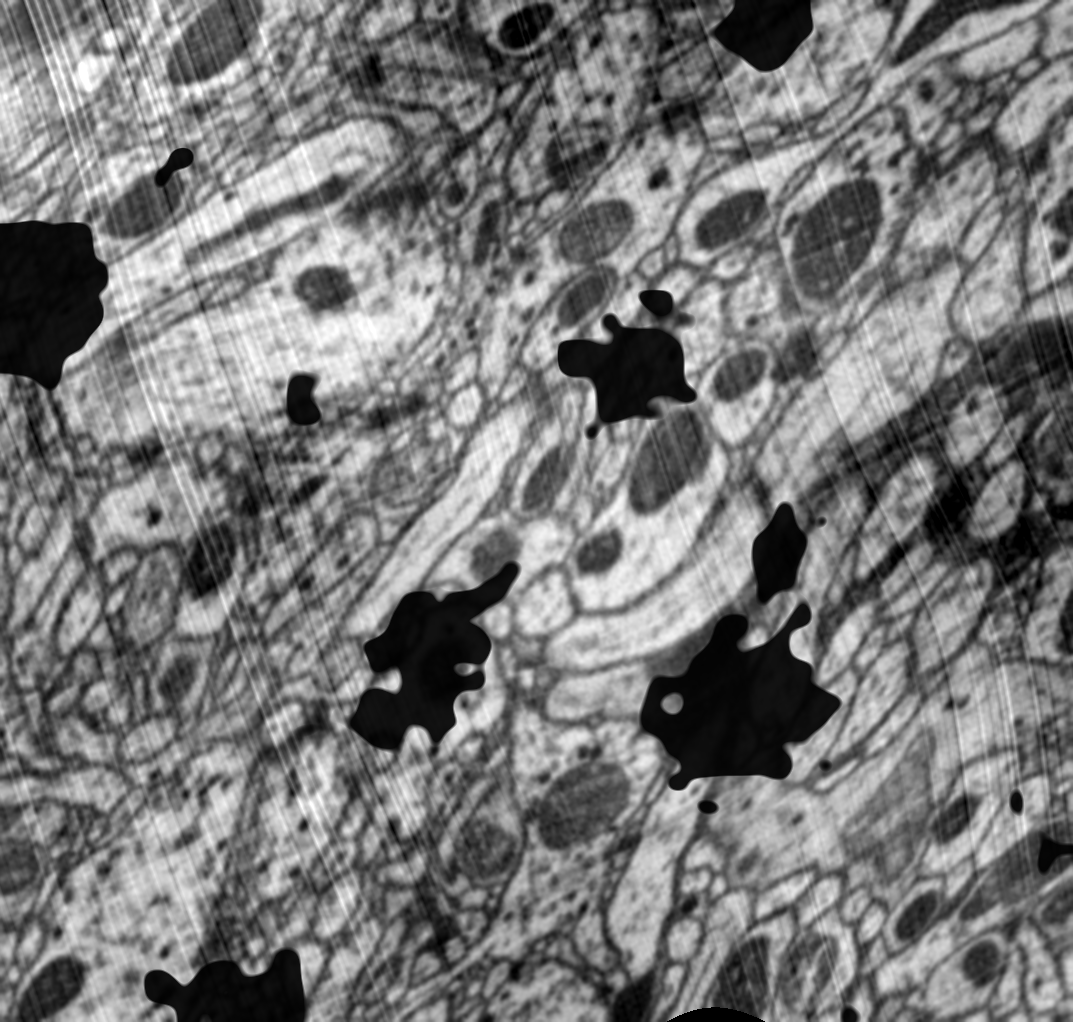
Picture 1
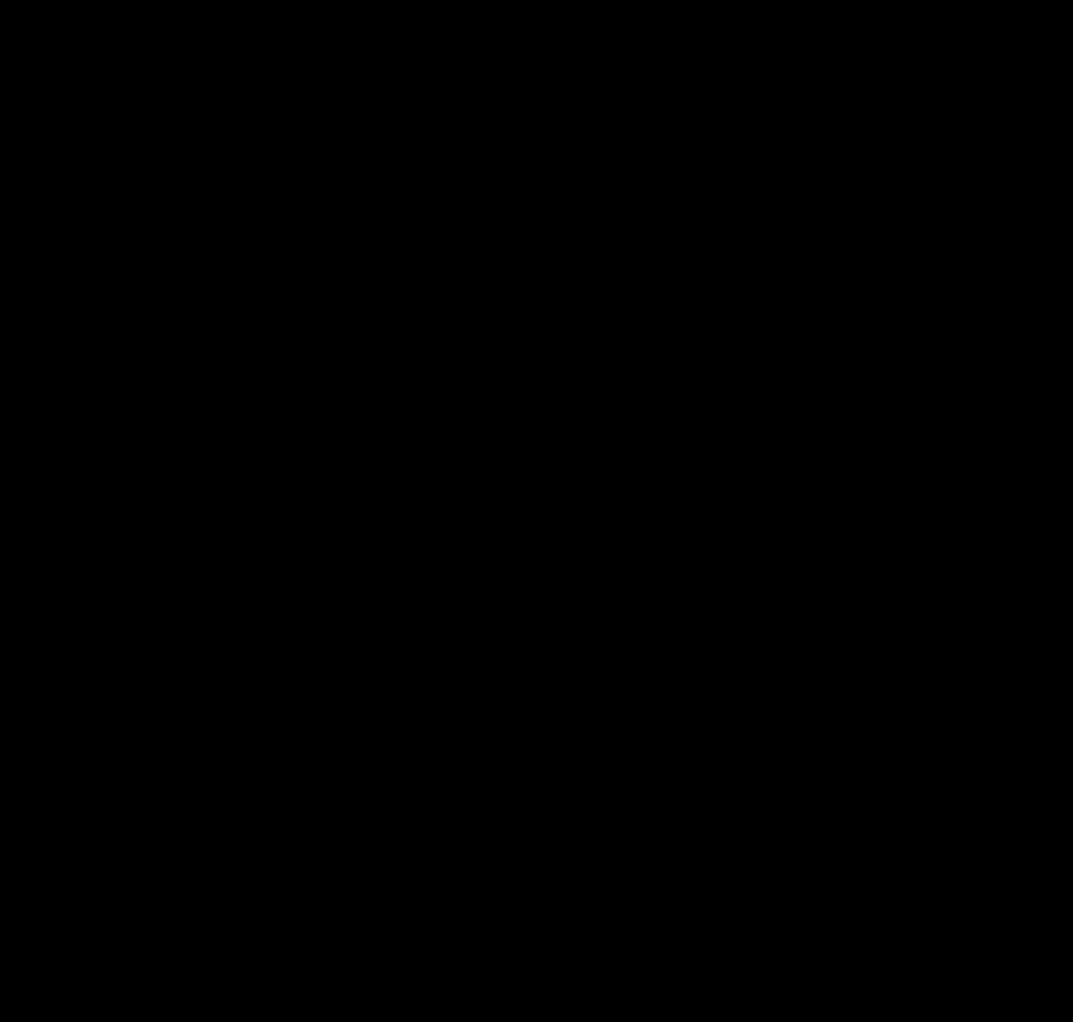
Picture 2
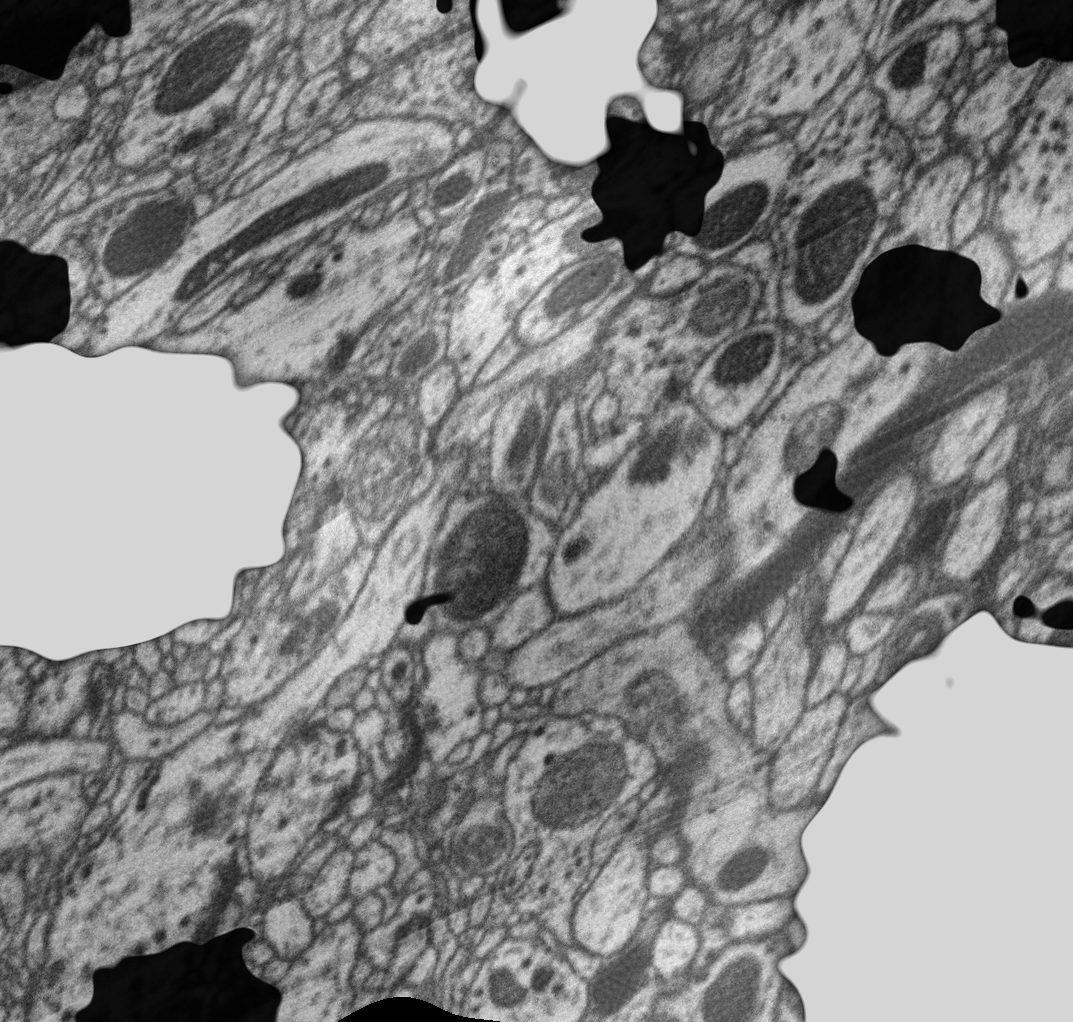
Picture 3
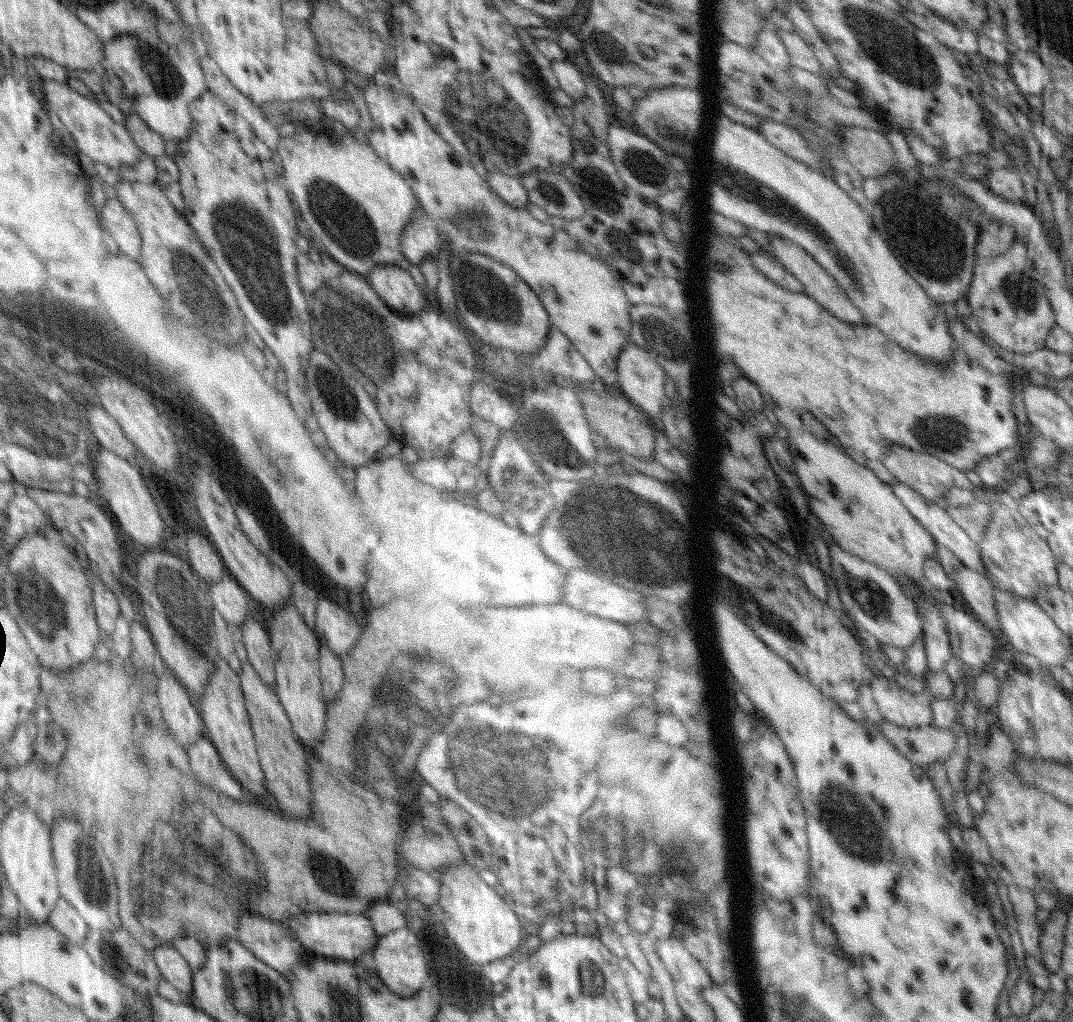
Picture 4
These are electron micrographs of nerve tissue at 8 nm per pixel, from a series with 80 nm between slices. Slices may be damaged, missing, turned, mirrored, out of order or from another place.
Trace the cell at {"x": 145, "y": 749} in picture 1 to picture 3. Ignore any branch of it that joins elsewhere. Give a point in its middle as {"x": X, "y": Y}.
{"x": 183, "y": 702}

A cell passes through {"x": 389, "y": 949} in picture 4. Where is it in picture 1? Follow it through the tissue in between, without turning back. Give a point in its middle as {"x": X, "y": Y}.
{"x": 681, "y": 939}

